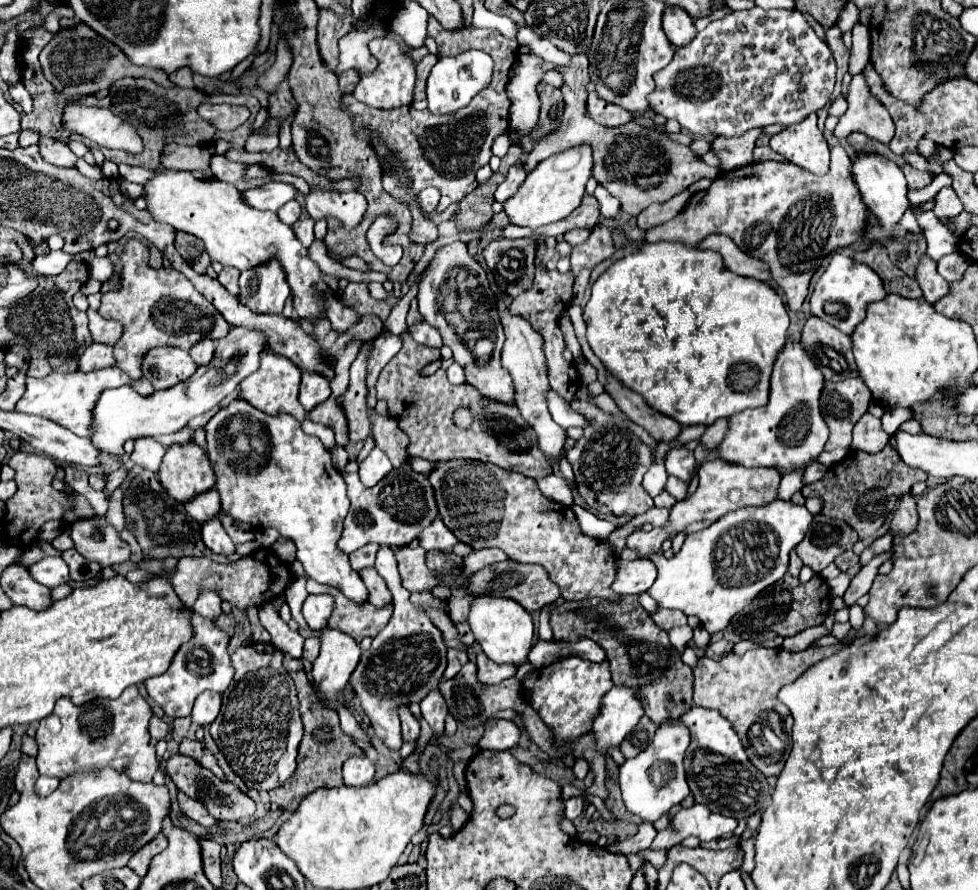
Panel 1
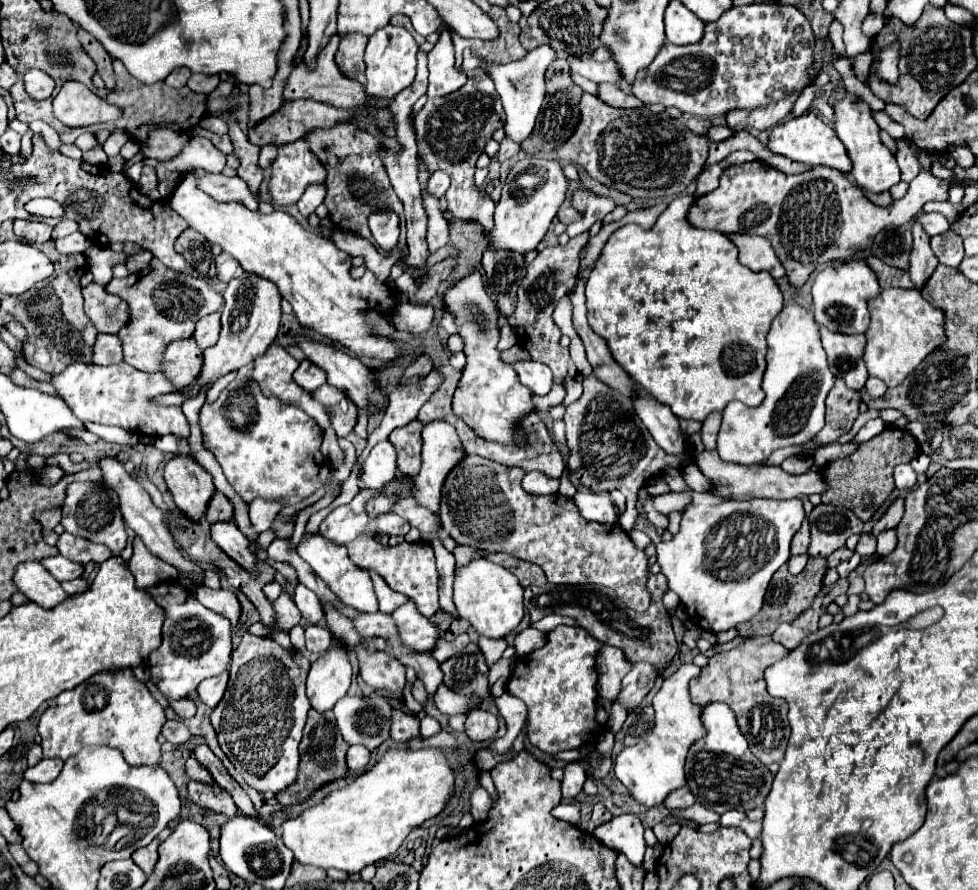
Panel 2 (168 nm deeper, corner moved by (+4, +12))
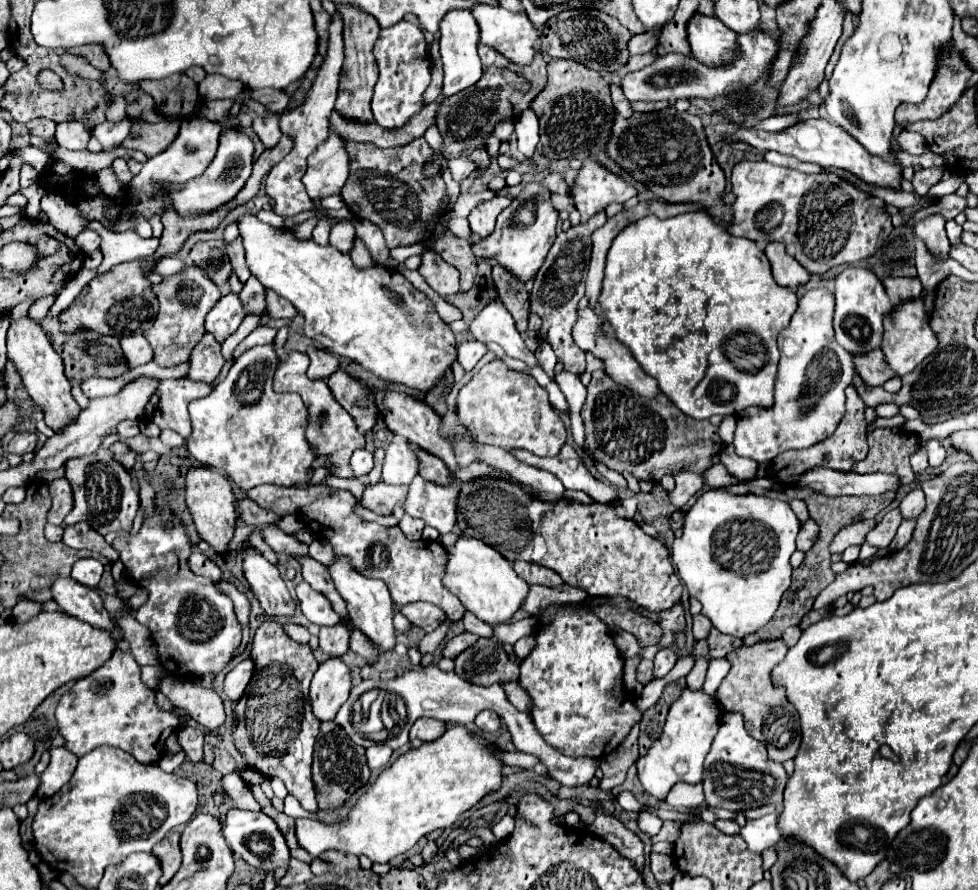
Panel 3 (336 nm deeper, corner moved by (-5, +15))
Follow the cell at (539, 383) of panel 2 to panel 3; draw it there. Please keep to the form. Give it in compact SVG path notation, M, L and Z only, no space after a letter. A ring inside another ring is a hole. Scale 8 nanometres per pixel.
M492 300L472 322L470 322L470 334L480 342L496 342L504 348L504 352L510 358L518 358L528 364L528 368L538 366L536 356L526 348L520 332L514 326L512 316L506 312L506 308Z

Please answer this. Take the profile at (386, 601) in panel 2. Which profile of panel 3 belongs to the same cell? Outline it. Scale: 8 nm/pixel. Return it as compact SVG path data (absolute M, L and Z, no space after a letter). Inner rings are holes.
M410 602L410 604L402 606L400 612L404 616L408 616L408 620L414 626L422 628L424 632L432 632L442 620L446 620L446 614L428 602Z

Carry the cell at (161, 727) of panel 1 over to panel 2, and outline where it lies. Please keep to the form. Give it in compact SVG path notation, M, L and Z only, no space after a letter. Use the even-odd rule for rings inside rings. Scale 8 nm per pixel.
M167 721L161 733L163 733L163 737L165 737L171 745L175 745L175 747L185 745L185 743L191 739L189 729L187 729L185 723L181 723L181 721Z

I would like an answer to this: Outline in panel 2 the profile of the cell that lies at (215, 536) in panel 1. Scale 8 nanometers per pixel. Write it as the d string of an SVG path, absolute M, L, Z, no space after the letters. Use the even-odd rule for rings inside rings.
M233 521L213 523L211 537L235 563L239 563L249 573L257 573L257 557L249 549L247 537L239 531L239 527Z

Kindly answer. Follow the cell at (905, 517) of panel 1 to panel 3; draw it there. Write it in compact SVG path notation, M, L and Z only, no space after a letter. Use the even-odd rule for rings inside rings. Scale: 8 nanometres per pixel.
M920 448L920 452L916 452L916 456L912 456L910 464L912 464L912 470L914 470L916 474L924 472L924 470L928 468L928 456L926 456L926 450Z

